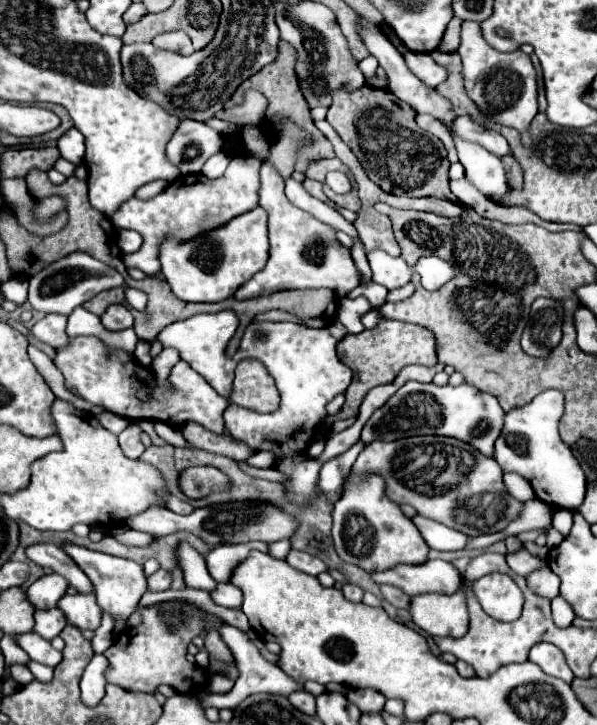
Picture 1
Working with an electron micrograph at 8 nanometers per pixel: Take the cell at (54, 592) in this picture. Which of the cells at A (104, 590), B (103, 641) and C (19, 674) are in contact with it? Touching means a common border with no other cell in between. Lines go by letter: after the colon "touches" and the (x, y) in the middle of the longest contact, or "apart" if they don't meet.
A: apart
B: apart
C: apart

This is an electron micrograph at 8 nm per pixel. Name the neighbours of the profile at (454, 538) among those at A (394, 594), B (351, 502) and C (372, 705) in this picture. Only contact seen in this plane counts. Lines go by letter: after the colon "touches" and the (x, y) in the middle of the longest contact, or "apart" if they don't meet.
A: apart
B: touches (420, 533)
C: apart

